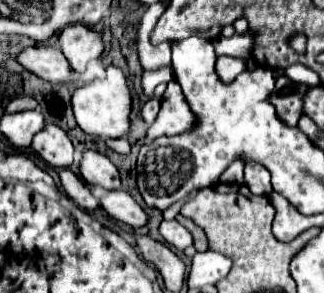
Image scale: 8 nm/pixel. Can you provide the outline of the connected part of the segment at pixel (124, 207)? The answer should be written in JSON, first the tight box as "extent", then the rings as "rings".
{"extent":[101,192,149,228],"rings":[[[107,192],[101,200],[101,206],[109,216],[133,228],[143,228],[149,222],[149,214],[127,192]]]}

